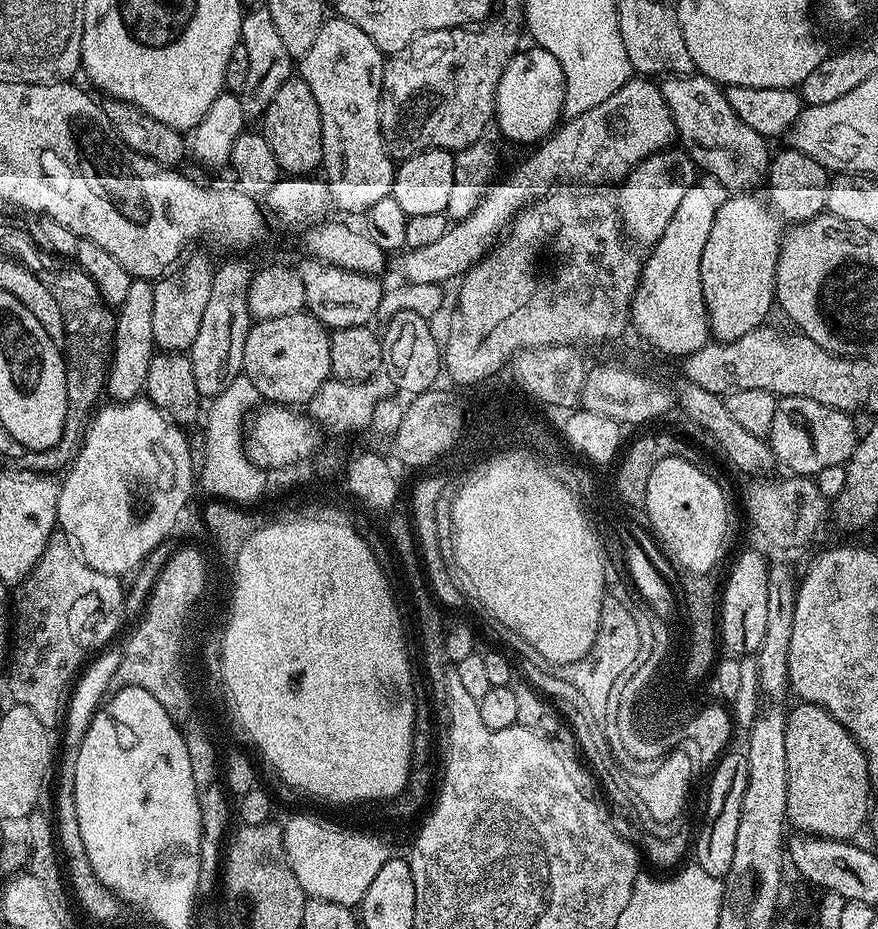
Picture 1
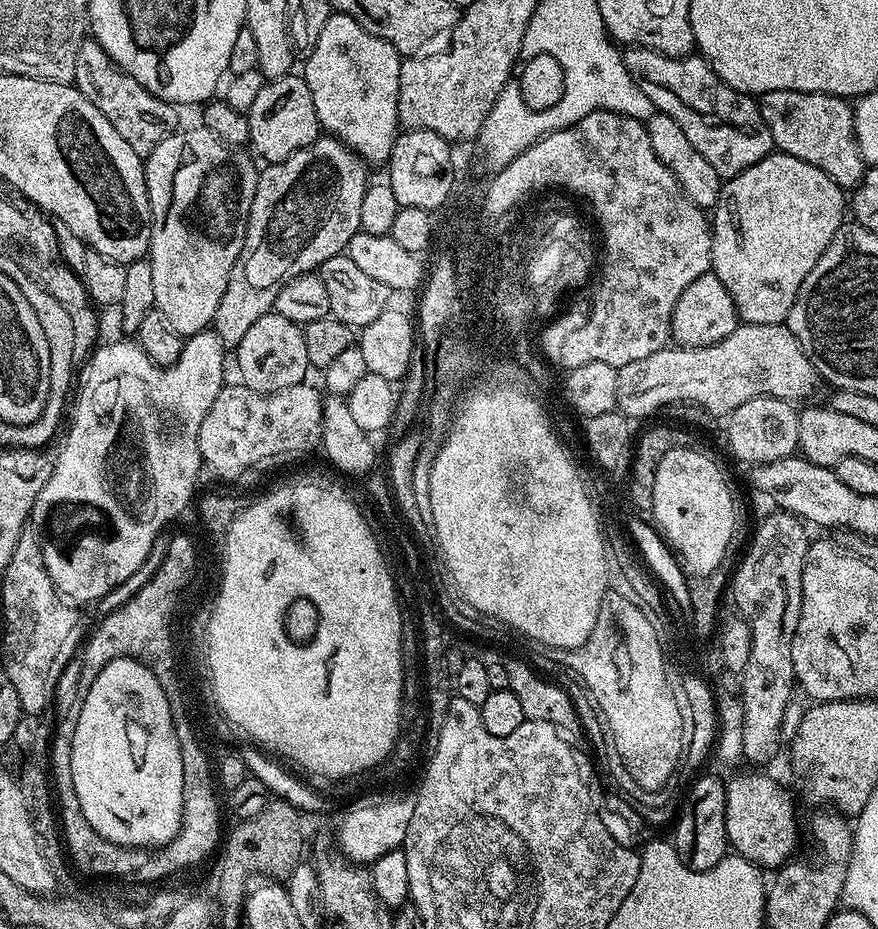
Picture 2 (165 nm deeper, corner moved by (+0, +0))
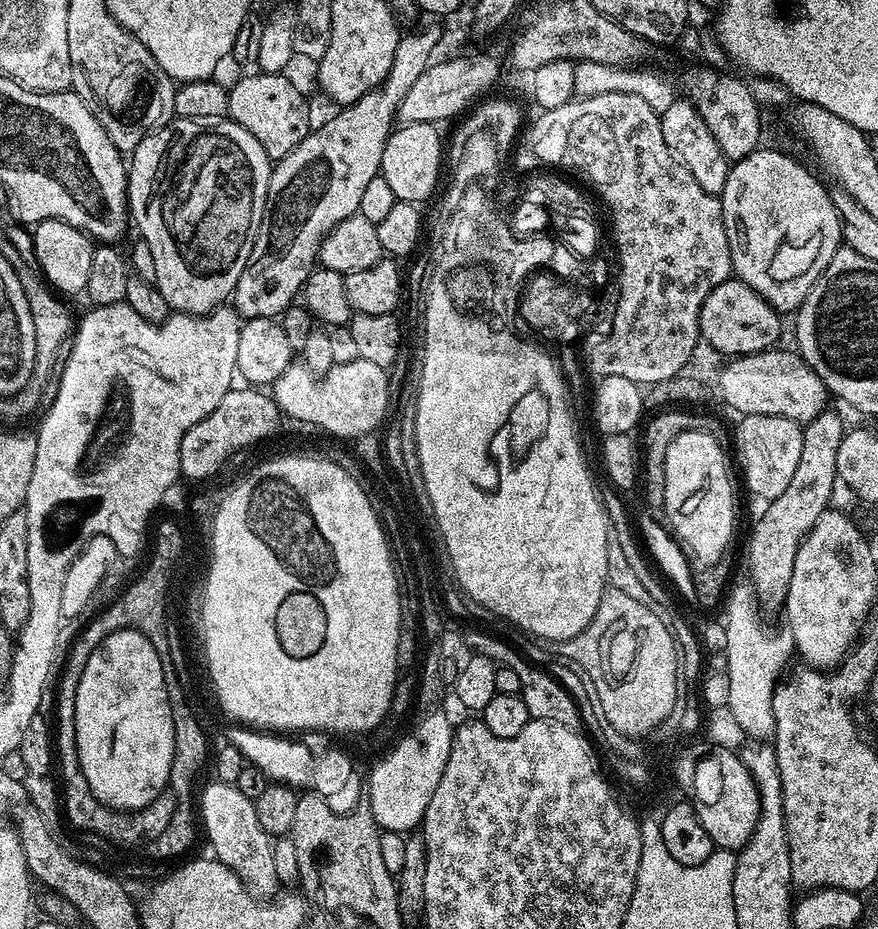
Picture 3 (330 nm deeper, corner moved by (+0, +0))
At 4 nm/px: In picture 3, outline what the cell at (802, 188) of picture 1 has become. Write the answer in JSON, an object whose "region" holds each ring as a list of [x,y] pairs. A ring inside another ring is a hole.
{"region":[[[757,147],[756,151],[735,161],[728,169],[726,186],[719,194],[726,242],[730,242],[735,279],[750,286],[777,312],[792,314],[800,307],[806,294],[810,294],[814,282],[818,282],[822,270],[826,270],[830,258],[834,258],[842,246],[840,215],[832,201],[831,191],[827,187],[824,189],[825,181],[815,171],[812,173],[794,157],[776,148],[764,147]]]}

